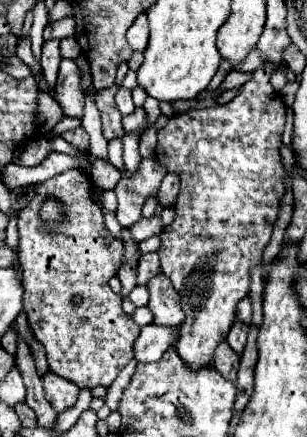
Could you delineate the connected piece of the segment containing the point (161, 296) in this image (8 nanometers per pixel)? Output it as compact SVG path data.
M157 273L147 283L147 291L149 291L147 307L153 311L153 323L177 327L183 321L183 309L177 291L171 287L171 279L167 279L167 275L163 273Z

